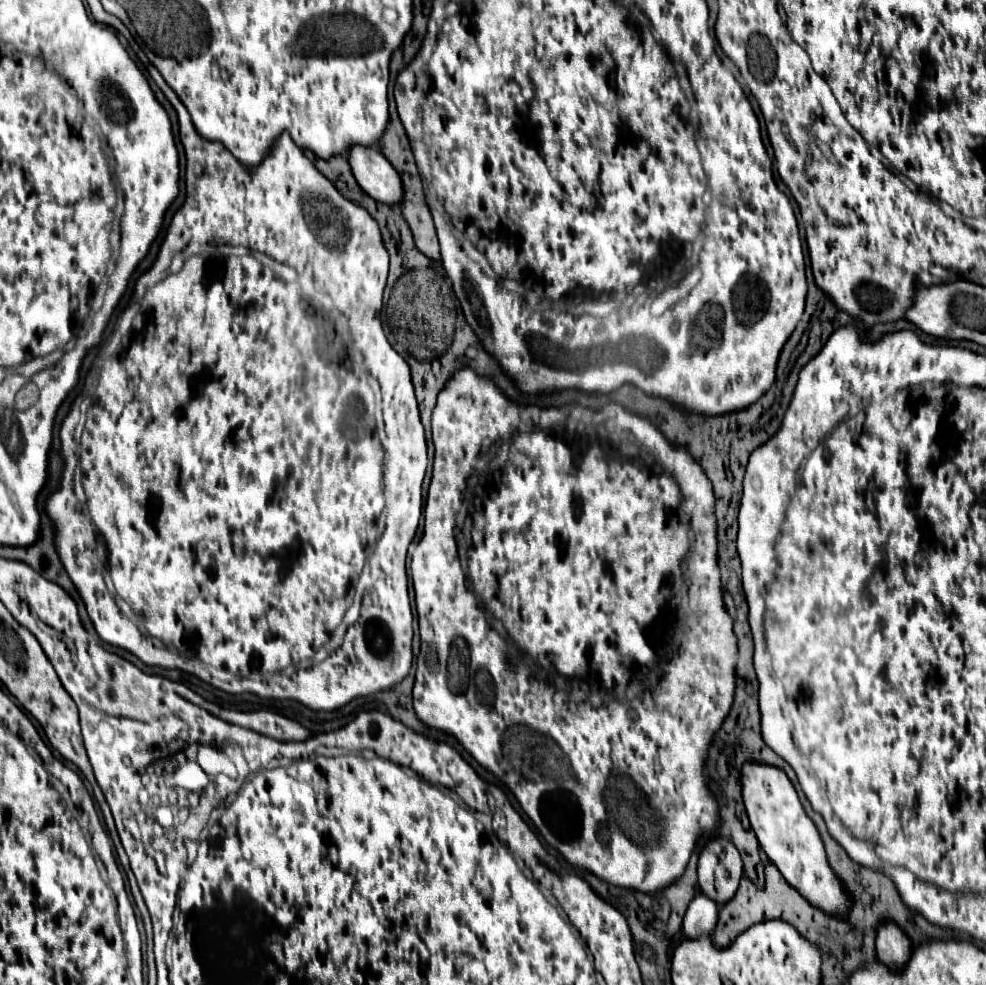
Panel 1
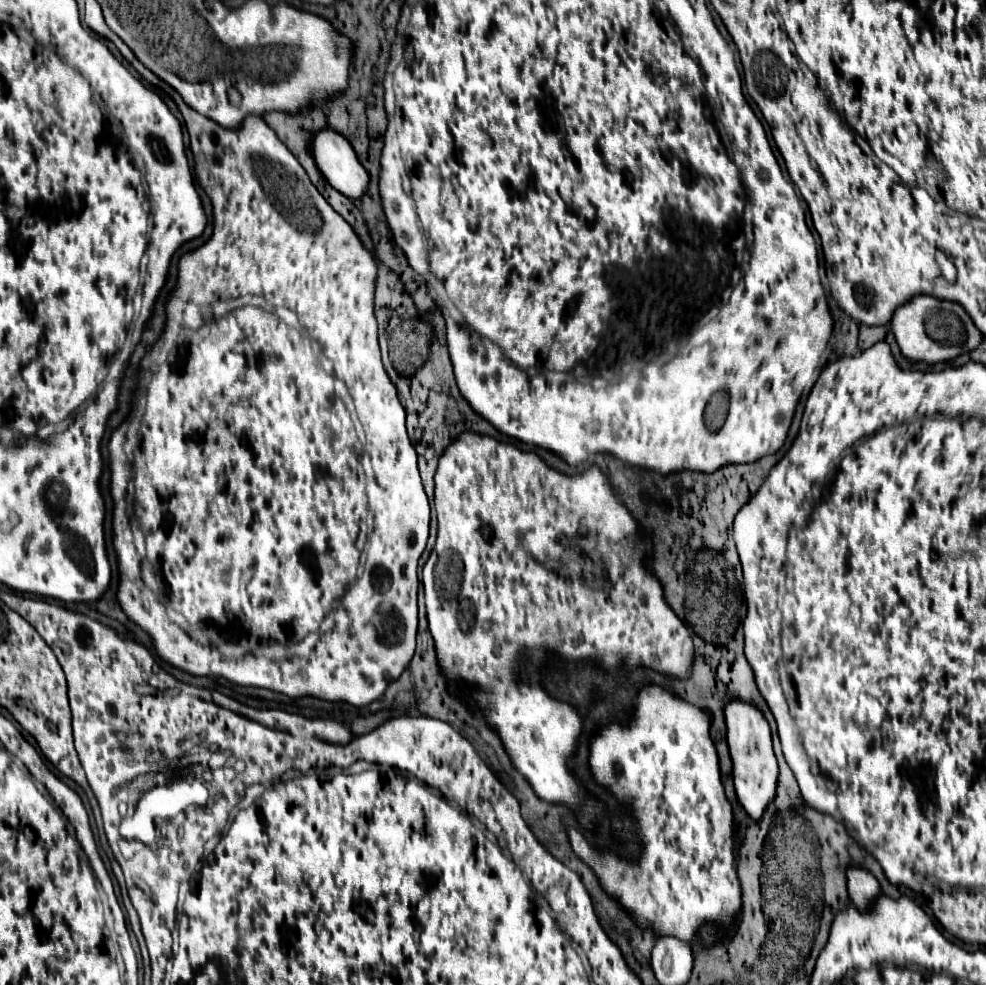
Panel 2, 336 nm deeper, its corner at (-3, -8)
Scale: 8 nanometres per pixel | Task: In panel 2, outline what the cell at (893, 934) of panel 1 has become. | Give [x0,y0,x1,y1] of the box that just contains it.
[846,867,880,909]

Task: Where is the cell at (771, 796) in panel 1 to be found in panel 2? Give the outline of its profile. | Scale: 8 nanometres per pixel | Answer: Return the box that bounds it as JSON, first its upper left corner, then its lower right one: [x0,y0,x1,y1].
[724,699,778,819]

